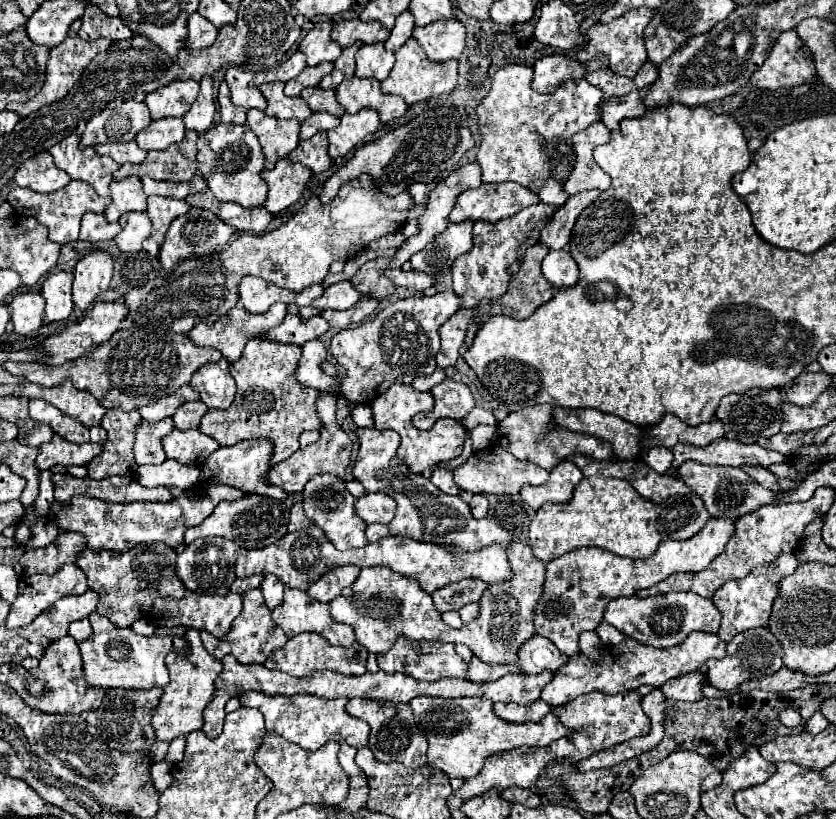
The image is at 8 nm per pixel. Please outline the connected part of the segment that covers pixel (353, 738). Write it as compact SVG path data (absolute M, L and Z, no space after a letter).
M251 691L251 693L245 693L241 697L243 707L255 707L263 713L267 731L277 731L287 741L297 743L299 747L309 749L309 751L319 749L327 741L347 741L349 745L353 745L357 749L367 745L369 725L357 717L351 717L345 711L345 703L347 703L347 699L343 699L343 697L323 699L323 697L305 695L305 693L291 695L291 697L283 697L283 695L269 697L269 695Z

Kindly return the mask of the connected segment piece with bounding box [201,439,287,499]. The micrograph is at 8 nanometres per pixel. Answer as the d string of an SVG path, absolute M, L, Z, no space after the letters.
M249 439L243 443L237 443L233 447L221 447L217 449L205 463L203 463L203 475L201 481L209 483L209 477L217 483L233 485L237 489L243 489L247 493L259 493L273 499L285 499L287 493L277 486L268 486L263 483L265 473L269 471L269 461L273 457L273 443L267 439Z

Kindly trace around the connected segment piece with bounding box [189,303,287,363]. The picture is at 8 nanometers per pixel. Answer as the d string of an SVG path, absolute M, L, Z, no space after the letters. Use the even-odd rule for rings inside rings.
M275 303L275 305L269 307L269 311L257 313L257 315L247 313L247 311L241 309L241 307L233 307L233 309L229 309L229 315L219 317L215 323L199 323L199 325L195 325L195 327L189 331L189 339L195 341L197 345L205 345L205 347L215 347L215 349L219 349L227 361L235 363L235 361L241 357L245 343L247 343L249 339L253 339L253 337L267 335L271 329L275 329L275 327L283 321L285 313L287 313L287 305L285 305L285 303Z

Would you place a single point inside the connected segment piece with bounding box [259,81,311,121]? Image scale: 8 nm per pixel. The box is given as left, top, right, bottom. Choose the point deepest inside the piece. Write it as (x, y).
(279, 105)

